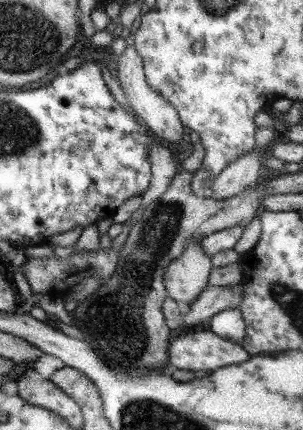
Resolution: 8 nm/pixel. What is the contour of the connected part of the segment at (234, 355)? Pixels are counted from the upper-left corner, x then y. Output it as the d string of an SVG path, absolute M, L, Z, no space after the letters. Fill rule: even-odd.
M207 329L179 336L168 347L170 369L215 371L247 359L249 354L239 343L221 339Z

